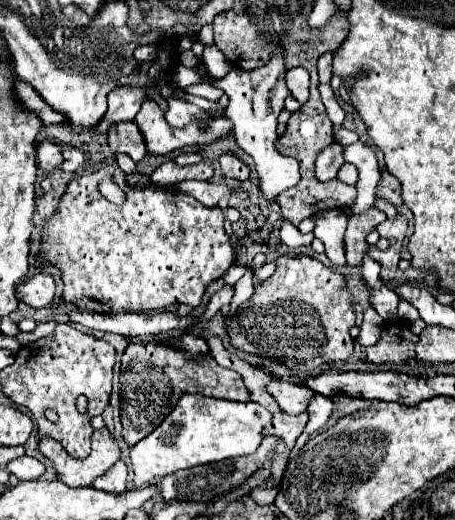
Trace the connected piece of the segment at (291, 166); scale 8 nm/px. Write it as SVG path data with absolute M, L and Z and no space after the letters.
M274 51L270 63L264 67L258 67L254 71L232 69L226 77L212 81L212 79L209 80L200 75L193 68L178 65L174 69L172 77L179 89L192 84L207 82L222 89L230 97L230 103L226 107L226 117L234 123L232 135L236 139L236 145L254 159L256 173L258 173L258 187L268 201L274 201L282 191L294 187L300 181L298 161L282 155L276 149L278 113L284 107L284 99L290 95L290 91L284 83L284 73L286 73L286 69L284 69L284 61L282 61L282 51Z

